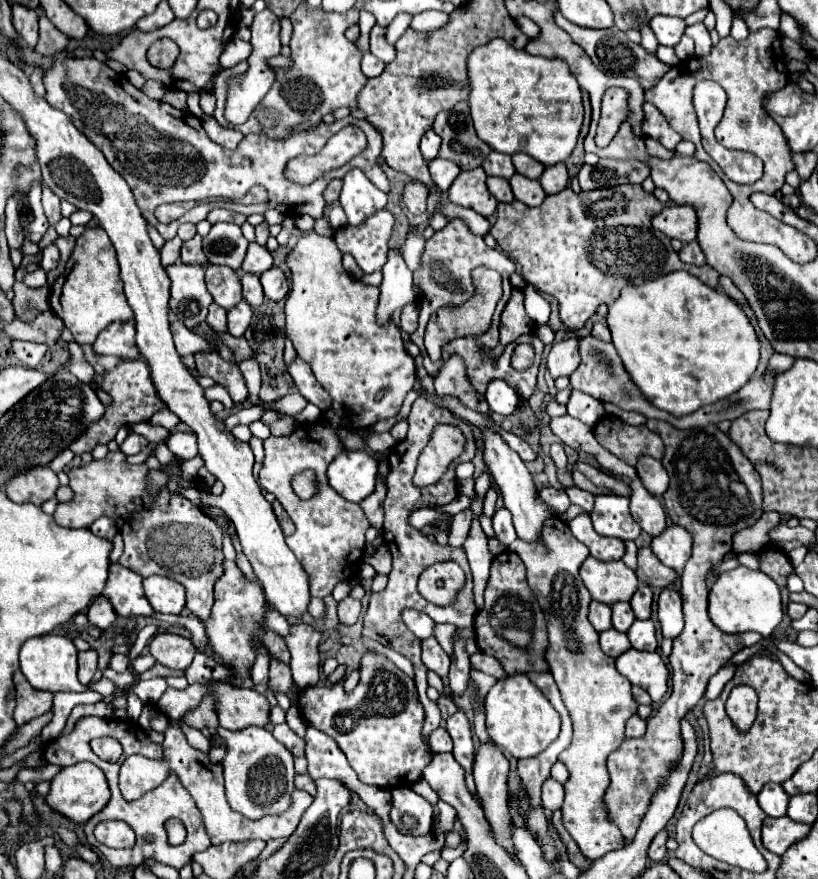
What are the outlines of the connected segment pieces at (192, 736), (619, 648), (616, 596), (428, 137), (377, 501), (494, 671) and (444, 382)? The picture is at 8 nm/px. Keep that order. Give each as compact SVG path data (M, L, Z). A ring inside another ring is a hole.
M169 719L169 723L177 724L180 726L180 728L184 732L184 734L188 740L188 743L192 747L194 747L198 750L202 750L202 752L206 752L206 753L209 752L209 750L210 750L209 739L206 738L199 730L189 727L181 719L179 719L179 720Z
M614 628L604 630L600 634L600 646L602 646L604 654L610 656L610 658L618 658L622 652L630 650L630 642L628 642L626 634L624 632L616 632Z
M592 556L580 566L580 578L588 588L592 600L596 602L628 602L638 588L638 580L632 568L622 560L618 562L600 562Z
M428 130L420 142L420 150L424 160L434 160L440 150L440 136L434 130Z
M378 478L376 490L364 502L360 502L360 508L364 510L370 526L378 530L378 538L382 538L380 534L382 534L382 514L384 514L382 512L382 502L384 502L384 496L386 496L386 488L384 488L382 480Z
M484 652L472 654L472 656L470 656L470 666L472 666L474 670L480 670L480 672L484 672L484 674L494 676L496 680L504 680L504 678L508 676L508 674L504 674L502 664L500 664L496 658L492 658L492 656L484 654Z
M450 356L446 364L440 368L440 372L434 378L434 390L436 394L450 394L460 398L468 408L478 410L486 416L490 416L486 400L474 392L474 388L468 384L466 378L466 368L460 360L460 356Z

